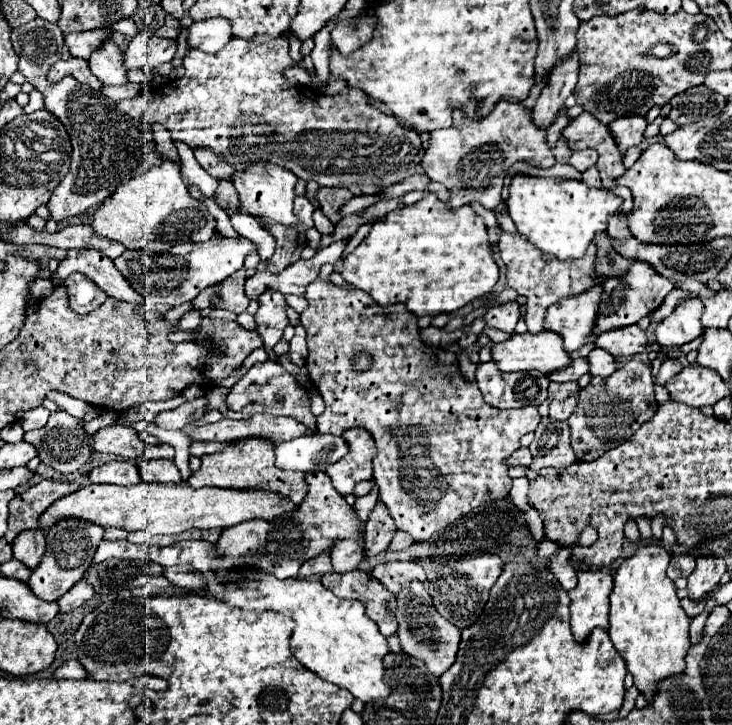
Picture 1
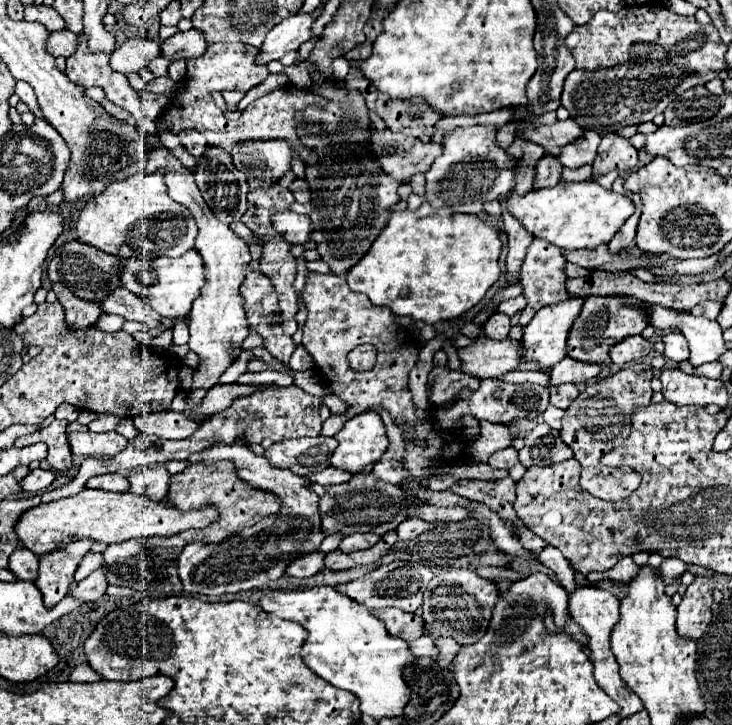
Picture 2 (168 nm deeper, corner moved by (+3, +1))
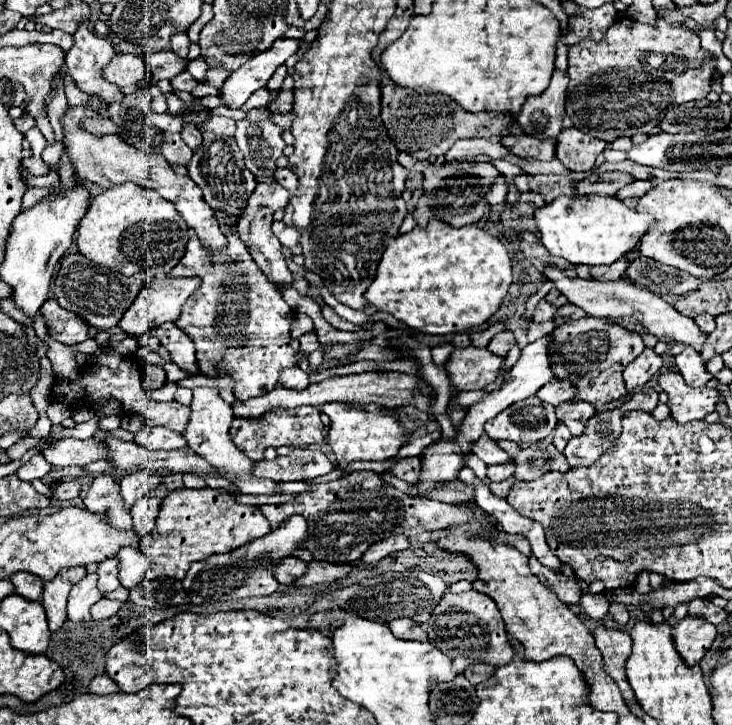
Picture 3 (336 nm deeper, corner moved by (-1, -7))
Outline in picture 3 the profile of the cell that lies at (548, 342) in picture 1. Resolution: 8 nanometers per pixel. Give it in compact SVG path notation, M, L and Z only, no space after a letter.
M488 348L454 350L444 364L450 382L456 390L482 390L498 376L504 358L494 356Z

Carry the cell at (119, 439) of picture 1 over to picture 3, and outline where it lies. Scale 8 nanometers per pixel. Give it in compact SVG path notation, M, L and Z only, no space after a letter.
M60 438L48 442L42 450L42 456L48 464L64 468L64 466L84 466L96 460L104 460L108 456L108 448L94 438L88 440L74 440L74 438Z

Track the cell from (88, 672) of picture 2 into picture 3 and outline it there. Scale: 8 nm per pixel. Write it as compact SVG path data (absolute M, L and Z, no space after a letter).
M102 674L90 682L90 692L92 694L114 694L114 692L120 692L120 688L110 680L108 674Z

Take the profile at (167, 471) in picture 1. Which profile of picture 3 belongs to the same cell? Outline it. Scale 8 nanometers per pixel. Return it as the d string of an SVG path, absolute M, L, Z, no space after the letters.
M146 496L142 498L134 508L132 508L132 518L134 518L134 530L138 532L140 538L148 536L154 526L156 526L156 516L158 516L158 510L160 510L160 498L156 496Z

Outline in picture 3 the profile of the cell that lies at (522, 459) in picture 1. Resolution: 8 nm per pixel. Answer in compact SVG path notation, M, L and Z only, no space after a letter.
M514 462L510 464L496 464L496 466L488 466L488 478L492 482L502 482L506 478L510 478L514 474Z

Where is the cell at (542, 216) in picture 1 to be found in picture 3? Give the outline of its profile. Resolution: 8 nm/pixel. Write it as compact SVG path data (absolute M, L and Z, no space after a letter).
M558 196L554 202L536 210L534 214L542 244L550 254L566 258L570 264L606 266L616 262L620 256L632 252L642 240L644 232L652 226L648 214L640 214L628 208L616 196Z

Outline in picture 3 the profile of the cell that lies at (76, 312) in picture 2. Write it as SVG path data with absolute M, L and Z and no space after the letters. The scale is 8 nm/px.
M46 300L40 314L46 320L48 334L62 344L74 346L88 338L88 324L80 316L60 308L56 300Z

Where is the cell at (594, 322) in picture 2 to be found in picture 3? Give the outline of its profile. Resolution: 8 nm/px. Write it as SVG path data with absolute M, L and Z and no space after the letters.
M592 316L558 326L552 332L552 344L548 346L554 376L558 380L570 380L576 386L572 402L584 400L594 406L604 406L626 396L622 372L644 348L646 346L638 334Z

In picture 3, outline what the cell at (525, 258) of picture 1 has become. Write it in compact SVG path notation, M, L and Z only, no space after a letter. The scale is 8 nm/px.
M540 300L538 306L536 306L536 310L534 310L532 320L534 320L534 322L546 322L546 320L552 320L552 318L554 318L554 312L556 312L554 306L550 306L546 300Z

